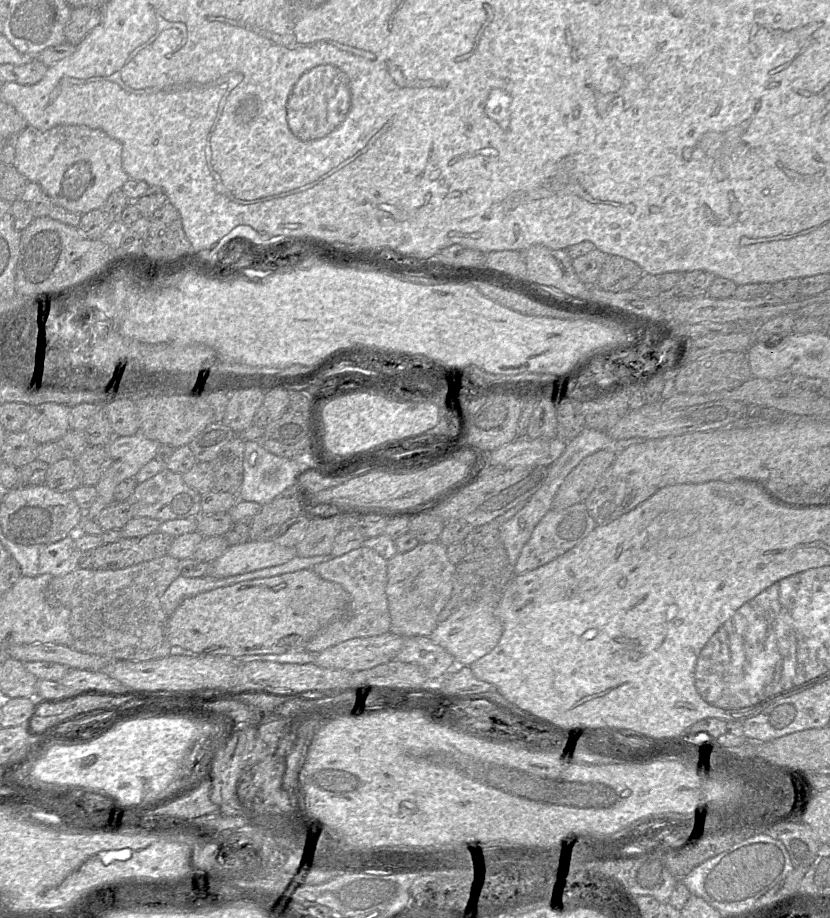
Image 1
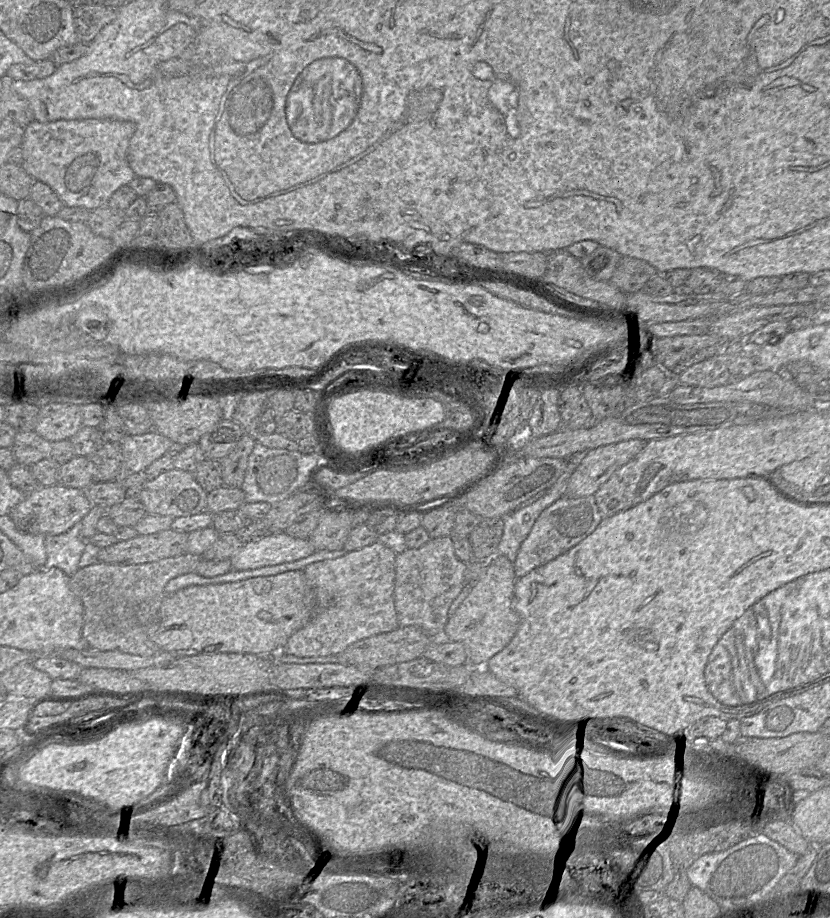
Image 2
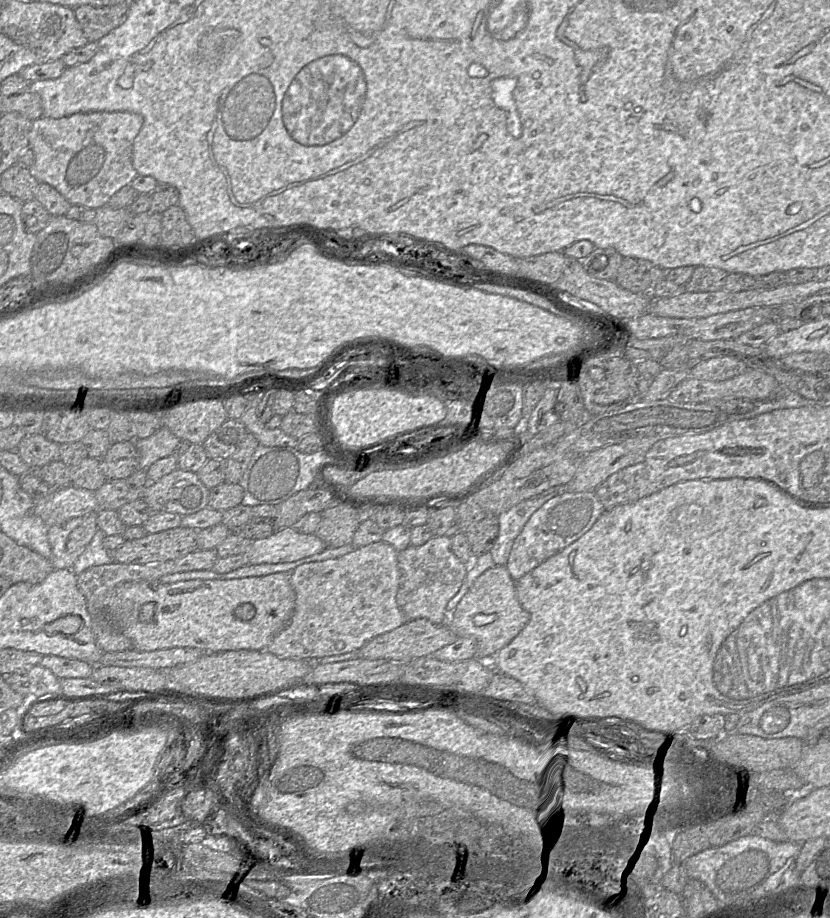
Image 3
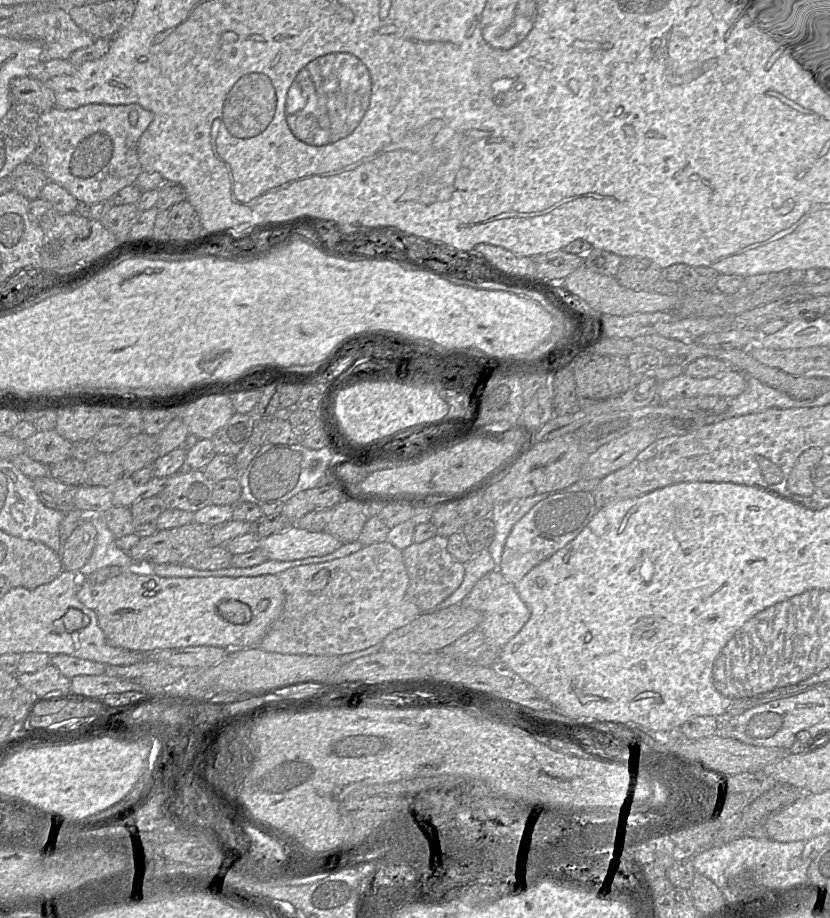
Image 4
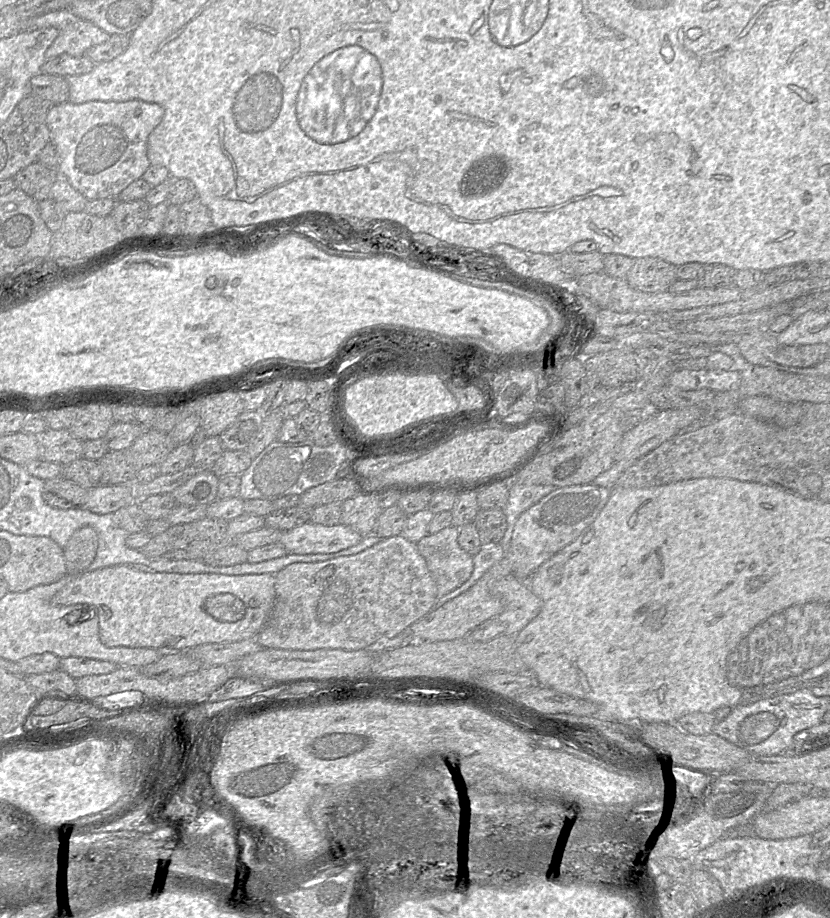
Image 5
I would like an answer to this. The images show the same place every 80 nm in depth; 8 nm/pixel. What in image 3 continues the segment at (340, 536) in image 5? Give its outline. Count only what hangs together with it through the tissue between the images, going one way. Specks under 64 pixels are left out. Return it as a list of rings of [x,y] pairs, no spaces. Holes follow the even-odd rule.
[[[286,527],[276,529],[272,535],[266,538],[253,541],[243,555],[246,555],[248,558],[248,564],[252,565],[288,563],[318,554],[326,548],[325,543],[316,534],[305,534],[292,527]]]

